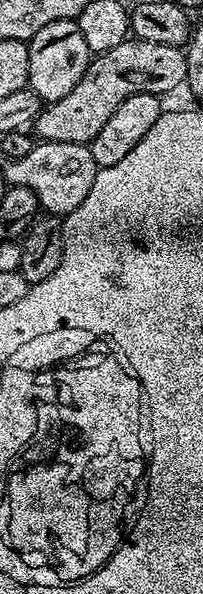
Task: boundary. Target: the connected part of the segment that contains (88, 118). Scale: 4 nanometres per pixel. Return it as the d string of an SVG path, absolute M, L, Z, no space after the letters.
M135 37L124 40L122 45L114 45L114 49L101 51L89 62L86 73L78 85L66 97L47 104L34 120L34 135L37 140L45 143L82 143L91 145L94 137L104 128L106 121L114 114L114 109L126 101L126 97L138 93L150 93L161 97L167 96L167 91L172 91L176 86L181 86L186 77L186 57L181 48L174 45L158 45L154 41L142 41Z

